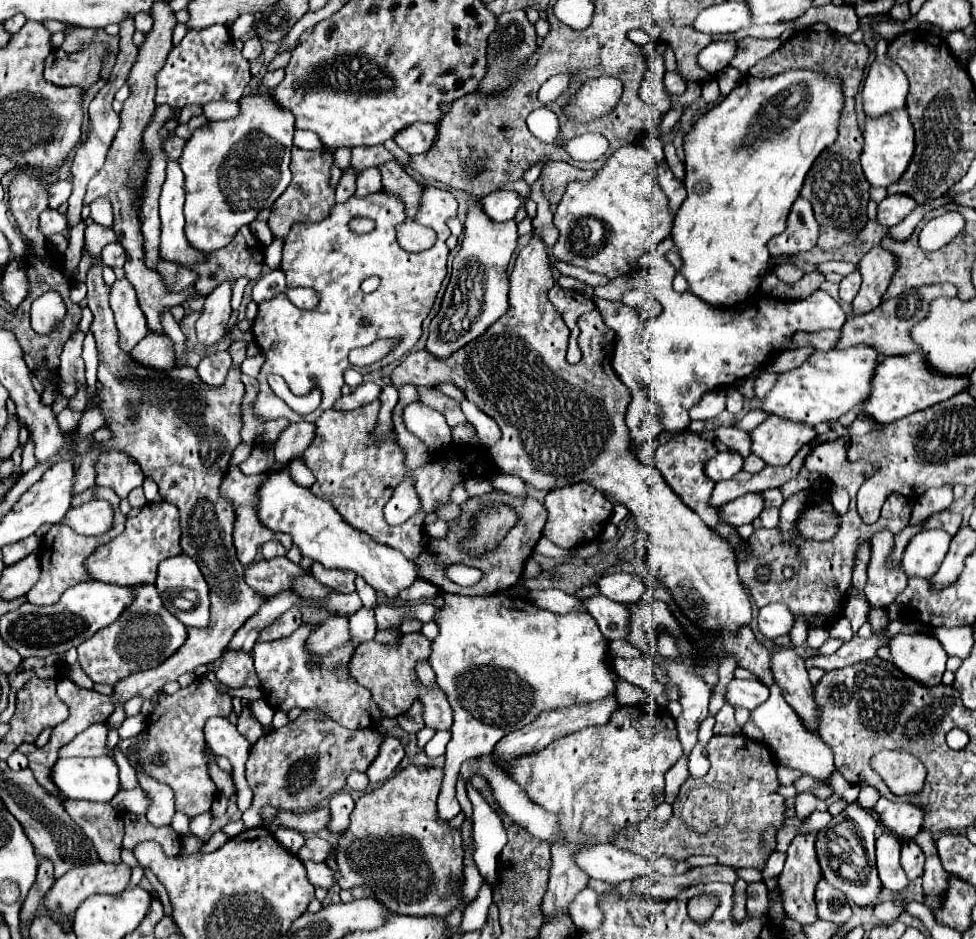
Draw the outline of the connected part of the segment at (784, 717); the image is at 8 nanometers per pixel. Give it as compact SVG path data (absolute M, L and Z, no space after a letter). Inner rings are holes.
M777 684L771 686L771 696L767 698L767 702L763 702L759 708L751 712L751 720L761 728L765 742L771 746L781 766L801 770L803 774L809 774L821 782L827 782L831 778L835 770L833 750L829 750L825 740L817 732L805 730L805 726L801 726L801 718L797 718L797 712L785 702L781 688Z

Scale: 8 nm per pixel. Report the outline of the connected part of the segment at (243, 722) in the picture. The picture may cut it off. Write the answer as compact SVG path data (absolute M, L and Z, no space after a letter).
M245 708L243 714L239 716L237 728L239 728L239 732L241 732L249 742L257 742L257 740L261 738L261 734L263 734L263 726L261 726L257 720L251 718L251 714L249 714L247 708Z

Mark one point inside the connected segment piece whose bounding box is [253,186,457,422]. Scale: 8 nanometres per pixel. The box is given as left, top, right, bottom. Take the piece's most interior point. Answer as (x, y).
(297, 344)

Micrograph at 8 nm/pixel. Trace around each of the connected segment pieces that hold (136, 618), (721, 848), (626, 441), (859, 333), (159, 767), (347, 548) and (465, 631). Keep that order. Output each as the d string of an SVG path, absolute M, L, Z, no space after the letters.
M155 584L133 586L133 592L135 594L129 610L123 610L121 618L117 618L113 626L99 630L93 638L77 646L79 662L95 684L113 686L137 670L151 668L151 664L159 664L173 656L187 640L187 628L173 614L169 614L169 610L165 610Z
M745 734L713 736L705 752L711 762L711 770L703 778L685 780L679 798L673 804L673 816L663 824L661 832L651 836L650 823L648 825L645 820L627 826L615 836L613 844L641 854L647 860L657 860L661 856L687 860L689 856L713 854L725 866L753 866L763 870L767 858L761 850L761 834L769 824L783 828L786 820L773 754L763 742L755 742Z
M535 238L519 252L513 272L509 276L509 310L499 318L481 338L457 350L457 354L439 360L433 358L427 350L411 352L401 364L395 366L391 380L395 386L413 382L417 386L437 386L437 384L453 384L457 386L469 402L473 402L481 412L491 416L503 436L501 440L487 450L487 456L495 464L499 472L515 474L523 478L523 482L539 488L539 490L555 490L561 486L587 482L615 498L619 504L627 506L635 516L639 530L649 534L647 540L647 566L653 572L655 580L665 586L683 616L691 620L701 632L731 632L737 634L739 628L749 626L751 622L751 600L737 576L737 560L733 548L705 522L689 510L681 498L669 488L665 478L655 466L647 466L637 460L635 448L631 444L629 428L625 424L625 412L631 402L629 388L619 380L612 366L615 347L615 332L603 322L599 310L591 310L583 314L579 322L579 344L586 362L567 364L565 352L569 342L569 328L565 326L561 314L553 310L553 304L547 298L549 288L555 284L551 274L551 264L547 258L547 250L543 248L541 238Z
M953 284L919 286L919 288L913 288L913 290L905 290L905 294L899 294L891 300L885 300L881 306L877 306L877 310L871 310L869 314L847 320L845 326L841 328L841 336L837 340L835 350L837 348L845 350L849 346L865 344L865 346L877 350L881 356L905 356L905 354L917 352L919 348L909 338L909 330L911 330L911 326L921 322L921 318L925 318L931 300L935 300L939 296L957 296L957 288Z
M199 682L199 686L193 688L181 688L173 696L157 694L153 698L155 708L147 720L145 730L145 744L137 742L137 736L121 740L115 750L119 752L135 752L137 766L141 772L149 774L161 784L167 784L175 792L175 808L185 812L187 816L203 814L211 808L211 802L217 798L217 786L213 784L207 764L209 758L205 754L205 738L203 738L203 726L205 720L211 716L229 716L233 710L231 700L215 690L213 682Z
M277 462L265 472L265 482L261 484L257 504L259 522L273 532L289 534L301 556L309 556L327 568L353 570L355 574L363 576L369 586L383 592L391 600L399 598L399 592L417 580L417 566L411 560L349 526L329 502L311 494L309 488L295 484L289 468Z
M441 594L445 604L435 614L439 634L431 640L429 664L435 670L437 684L445 692L453 708L453 728L451 742L445 752L445 778L441 794L437 800L437 814L443 820L455 818L461 808L455 798L455 780L463 762L489 754L495 744L513 730L527 726L545 710L565 708L571 704L595 702L615 694L617 674L607 666L609 648L597 622L589 614L569 612L553 614L533 606L525 598L507 598L505 594L491 596L461 596L461 594Z

